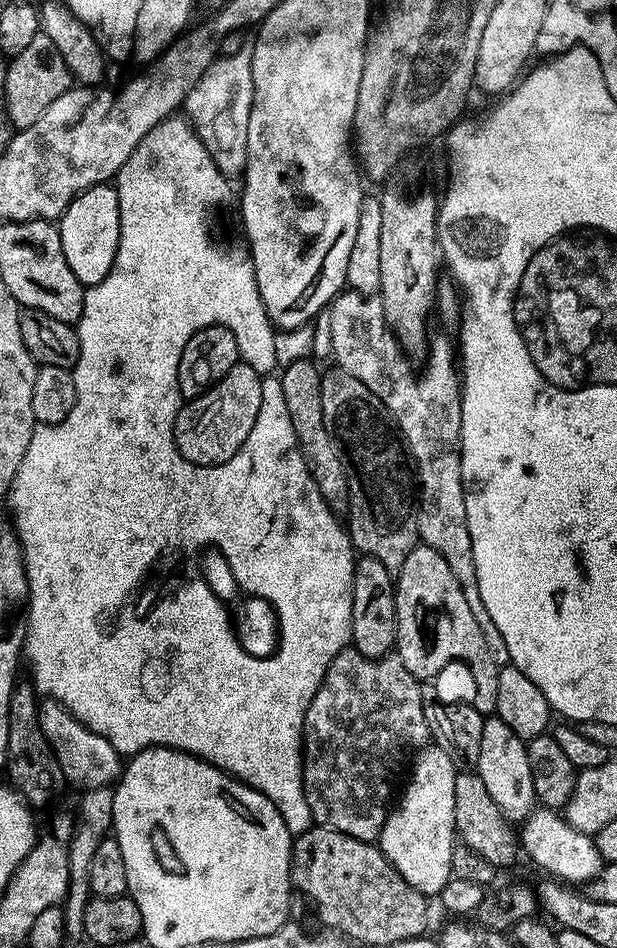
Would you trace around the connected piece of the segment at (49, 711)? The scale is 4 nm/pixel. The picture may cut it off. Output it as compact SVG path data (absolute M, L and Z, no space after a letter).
M41 699L39 706L40 725L42 734L46 734L46 742L50 742L61 766L72 764L72 772L70 768L71 783L73 780L80 790L115 785L116 781L120 779L122 757L119 752L114 750L114 746L110 742L106 742L106 738L94 734L69 708L59 704L56 700Z

